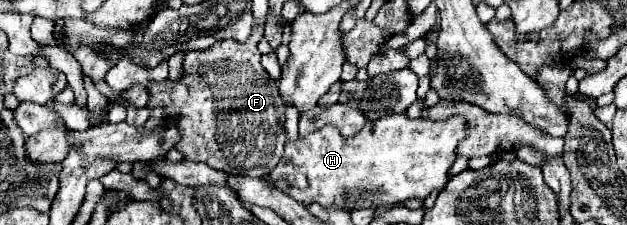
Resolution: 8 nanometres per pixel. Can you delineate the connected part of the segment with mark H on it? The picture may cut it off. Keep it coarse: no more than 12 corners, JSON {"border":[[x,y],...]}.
{"border":[[382,116],[286,142],[272,170],[302,204],[382,208],[442,190],[468,136]]}

